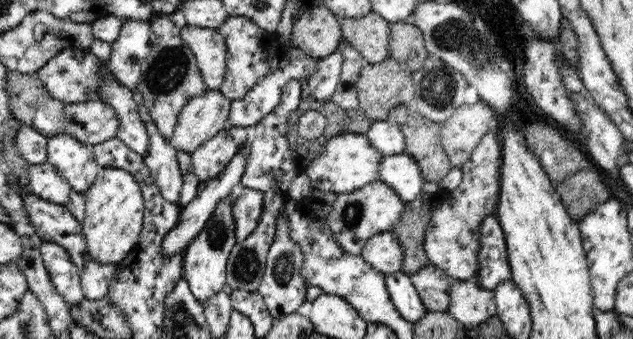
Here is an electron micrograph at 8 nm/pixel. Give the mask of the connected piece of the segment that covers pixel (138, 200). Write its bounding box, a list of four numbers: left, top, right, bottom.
[82,167,145,264]

